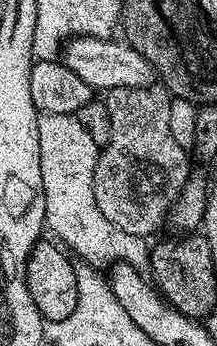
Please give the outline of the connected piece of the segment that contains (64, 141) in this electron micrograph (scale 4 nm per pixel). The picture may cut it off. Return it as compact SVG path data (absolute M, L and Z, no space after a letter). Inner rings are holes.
M41 114L37 127L45 225L50 231L53 229L52 237L88 266L110 268L116 262L126 262L137 271L144 271L149 264L150 243L131 232L123 232L123 228L115 228L115 224L111 224L111 220L107 220L95 204L93 185L99 148L95 140L91 140L87 128L83 128L83 124L72 114Z

